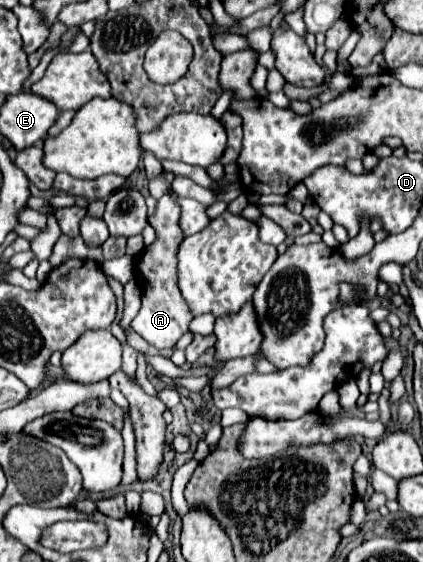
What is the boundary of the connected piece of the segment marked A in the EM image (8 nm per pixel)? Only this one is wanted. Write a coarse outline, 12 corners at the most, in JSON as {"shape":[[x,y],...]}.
{"shape":[[169,194],[135,258],[143,306],[131,328],[173,348],[193,318],[177,290],[179,206]]}

